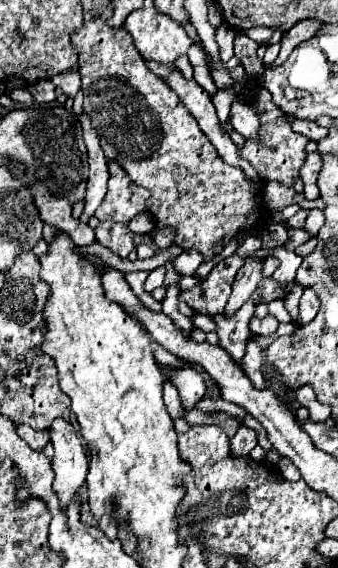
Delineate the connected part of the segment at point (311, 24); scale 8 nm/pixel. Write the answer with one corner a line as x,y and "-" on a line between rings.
306,19
306,21
296,23
290,31
284,33
284,37
281,39
280,53
276,61
271,68
264,65
264,69
274,69
277,66
282,65
284,61
288,59
288,55
296,49
296,45
308,41
308,39
314,37
320,29
322,29
322,21
318,21
318,19

